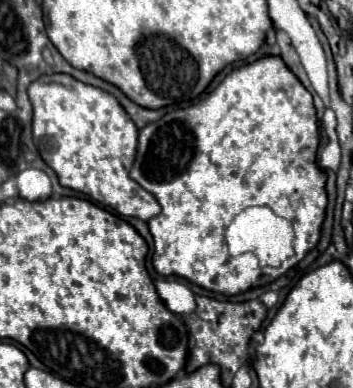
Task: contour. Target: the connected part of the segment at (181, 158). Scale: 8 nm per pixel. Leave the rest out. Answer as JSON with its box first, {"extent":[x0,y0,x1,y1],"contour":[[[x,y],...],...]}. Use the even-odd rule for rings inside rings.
{"extent":[131,56,327,296],"contour":[[[263,56],[251,64],[233,68],[203,100],[187,108],[169,110],[161,120],[147,124],[139,132],[139,148],[131,178],[151,192],[163,208],[159,216],[153,216],[147,222],[155,240],[153,268],[161,276],[181,276],[205,290],[225,296],[245,292],[251,286],[261,286],[255,282],[269,284],[285,274],[311,248],[315,248],[321,238],[327,206],[327,176],[317,164],[319,138],[319,118],[313,106],[313,96],[287,68],[281,56]],[[249,206],[269,206],[293,224],[295,256],[283,266],[271,268],[271,274],[263,274],[265,270],[251,254],[237,258],[227,256],[227,224],[231,224],[231,220]]]}

